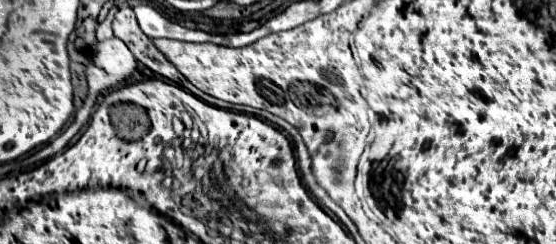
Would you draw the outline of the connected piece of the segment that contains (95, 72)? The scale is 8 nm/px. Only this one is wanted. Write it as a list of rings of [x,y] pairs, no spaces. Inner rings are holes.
[[[113,37],[109,41],[99,41],[97,47],[93,47],[91,65],[85,71],[89,93],[87,93],[83,107],[77,111],[77,113],[85,113],[85,117],[75,117],[75,121],[69,125],[69,129],[73,129],[77,133],[83,127],[83,123],[89,121],[97,95],[105,89],[119,85],[127,77],[131,77],[131,73],[135,69],[137,69],[137,61],[133,59],[133,53],[129,51],[129,47],[125,47],[125,43],[121,43],[121,39]],[[79,119],[85,119],[85,121],[79,121]]]

